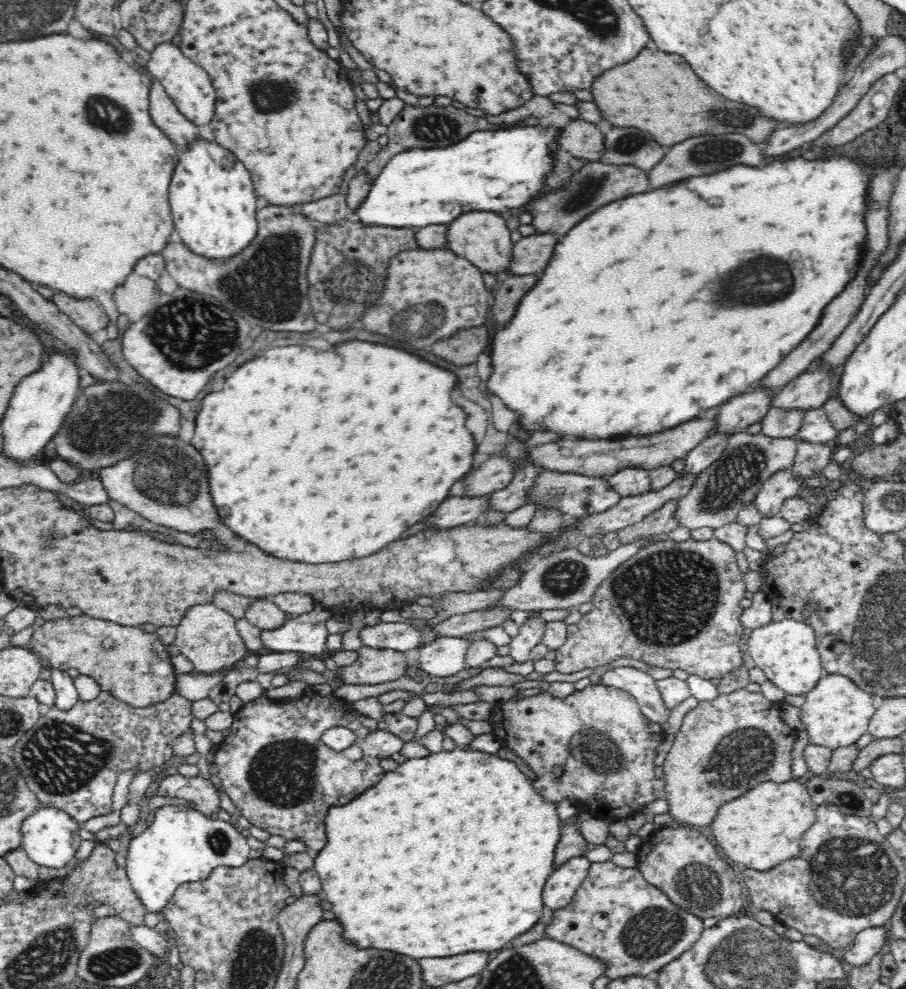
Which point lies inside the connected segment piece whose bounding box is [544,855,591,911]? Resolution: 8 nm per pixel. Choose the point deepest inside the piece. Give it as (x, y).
(561, 887)

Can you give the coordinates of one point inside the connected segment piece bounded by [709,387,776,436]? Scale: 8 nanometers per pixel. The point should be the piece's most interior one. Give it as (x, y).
(741, 411)

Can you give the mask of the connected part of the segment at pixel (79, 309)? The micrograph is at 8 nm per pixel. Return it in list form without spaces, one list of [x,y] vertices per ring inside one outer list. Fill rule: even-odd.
[[[57,291],[52,302],[88,336],[106,330],[110,323],[110,318],[107,318],[105,311],[101,311],[94,300],[77,300]]]

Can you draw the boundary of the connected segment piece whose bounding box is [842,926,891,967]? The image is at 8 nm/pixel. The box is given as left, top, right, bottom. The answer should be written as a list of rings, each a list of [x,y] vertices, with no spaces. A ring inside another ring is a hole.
[[[887,926],[864,929],[857,934],[852,948],[842,956],[843,962],[853,967],[865,965],[880,948],[887,946],[890,939]]]

